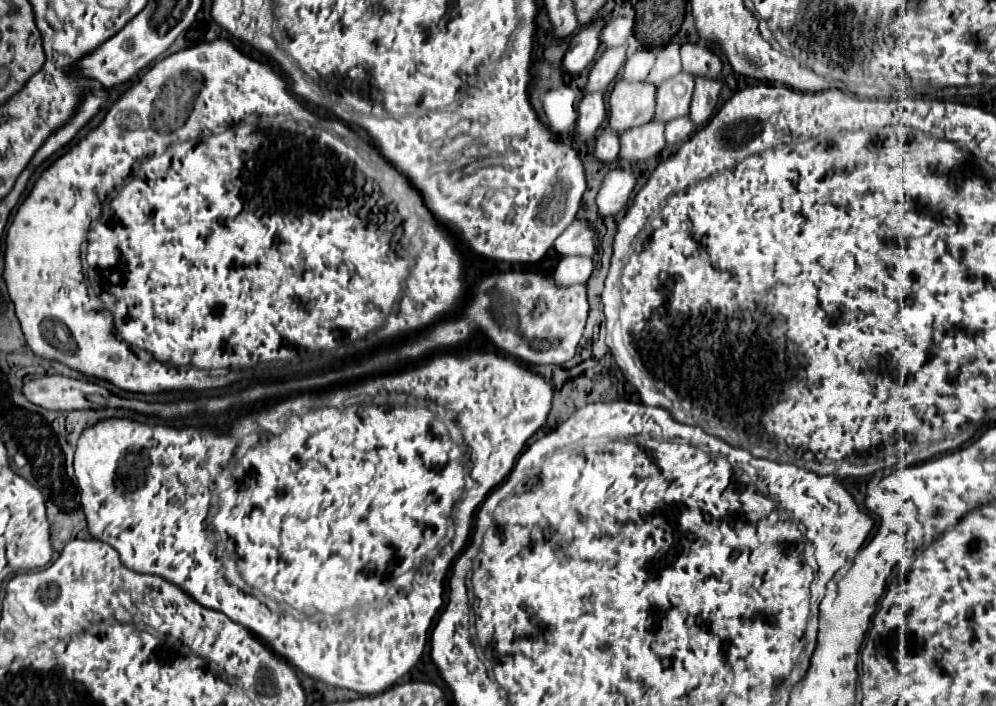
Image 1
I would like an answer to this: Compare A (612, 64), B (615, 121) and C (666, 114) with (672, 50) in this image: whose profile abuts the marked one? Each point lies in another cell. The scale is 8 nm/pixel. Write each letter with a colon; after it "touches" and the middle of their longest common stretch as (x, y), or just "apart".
A: apart
B: touches (650, 83)
C: touches (668, 79)

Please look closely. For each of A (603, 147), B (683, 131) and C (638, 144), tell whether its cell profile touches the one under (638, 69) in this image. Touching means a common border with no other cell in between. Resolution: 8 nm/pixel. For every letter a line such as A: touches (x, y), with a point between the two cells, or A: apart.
A: apart
B: apart
C: apart

